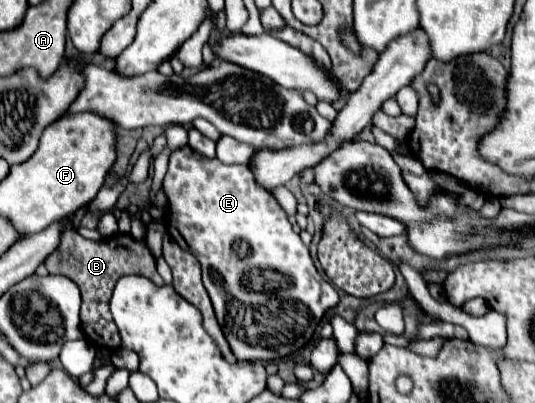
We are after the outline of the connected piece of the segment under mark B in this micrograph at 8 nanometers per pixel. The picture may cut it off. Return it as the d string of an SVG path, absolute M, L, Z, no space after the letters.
M62 232L58 250L46 258L46 268L50 274L64 274L72 282L78 284L78 288L82 292L82 330L84 330L86 340L94 348L106 346L106 348L114 350L120 344L118 328L116 328L116 324L110 316L110 308L108 308L114 284L120 276L142 274L142 276L150 278L152 282L156 282L158 286L164 284L162 276L156 270L156 258L148 250L146 240L136 240L130 234L114 234L110 238L94 242L80 234Z

